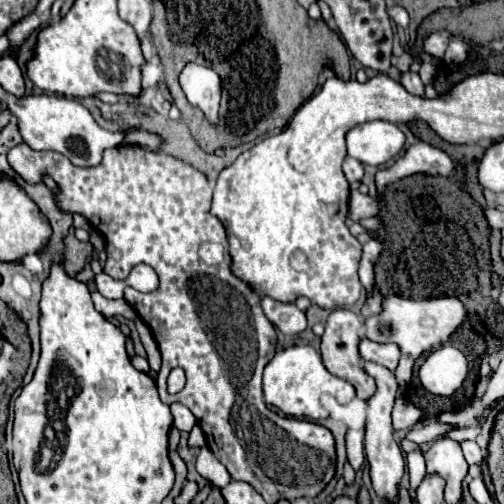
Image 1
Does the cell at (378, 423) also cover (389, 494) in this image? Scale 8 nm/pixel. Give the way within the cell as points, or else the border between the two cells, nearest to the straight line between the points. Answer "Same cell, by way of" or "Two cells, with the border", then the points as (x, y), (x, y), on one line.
Same cell, by way of (383, 453)

